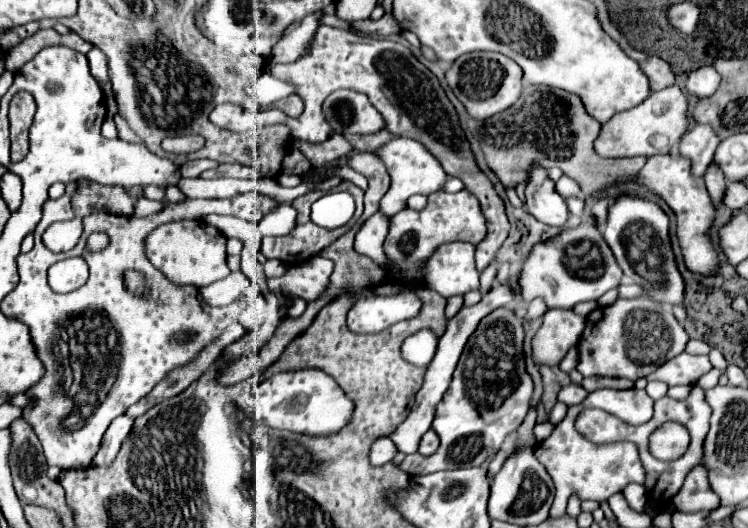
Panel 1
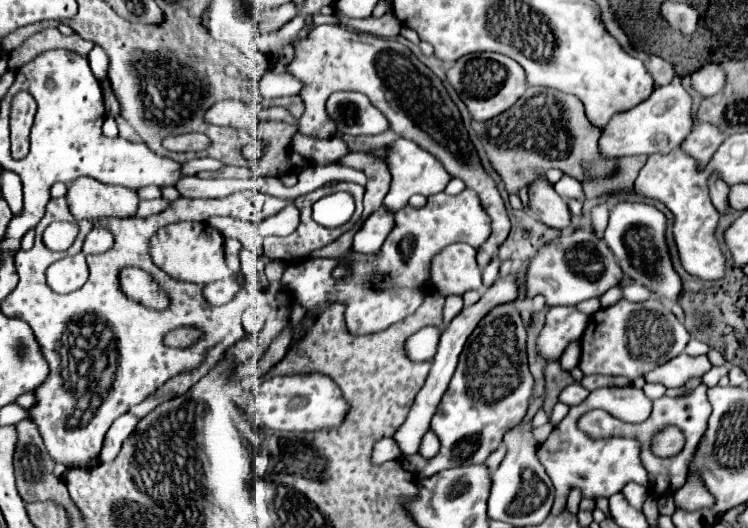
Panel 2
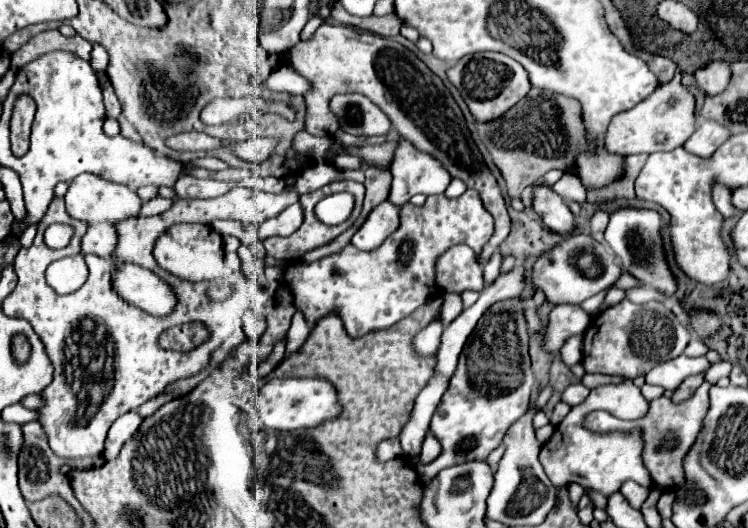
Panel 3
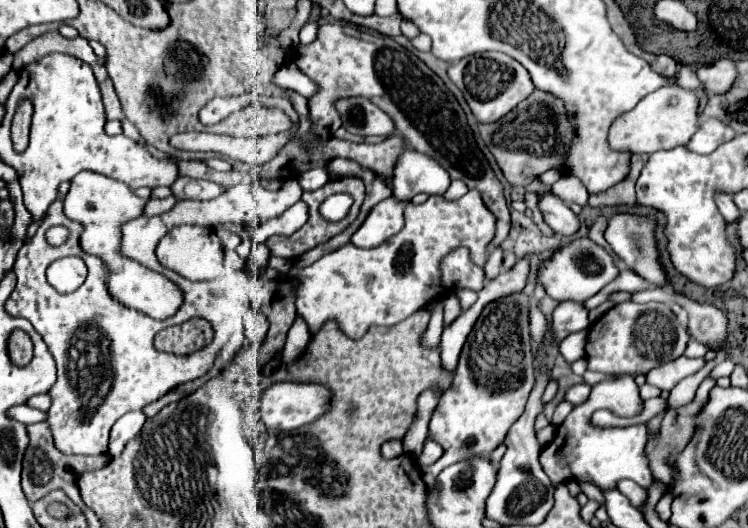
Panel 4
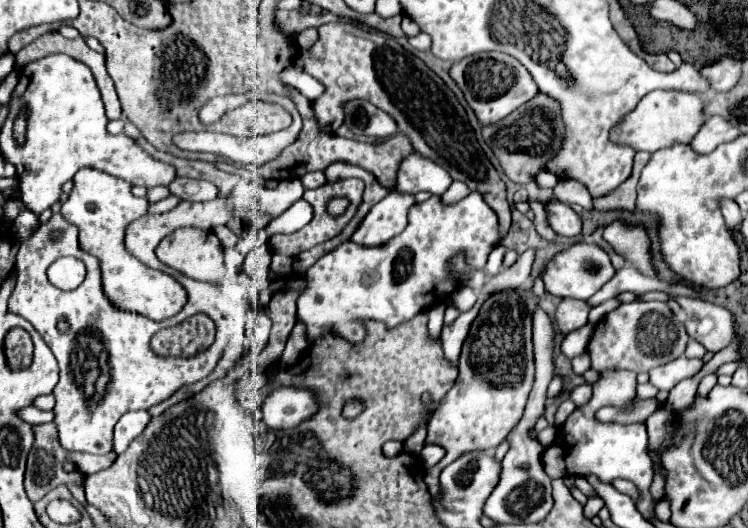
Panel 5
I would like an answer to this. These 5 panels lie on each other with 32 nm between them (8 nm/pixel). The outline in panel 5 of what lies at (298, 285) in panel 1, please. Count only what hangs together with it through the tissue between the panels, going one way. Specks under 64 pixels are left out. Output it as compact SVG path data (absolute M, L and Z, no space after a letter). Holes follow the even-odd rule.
M472 192L454 206L442 204L438 196L414 204L408 214L408 228L390 242L365 247L348 240L320 258L304 274L308 288L298 300L298 320L306 326L308 342L312 344L324 334L334 334L348 342L359 343L366 336L366 328L362 326L366 318L396 328L420 312L444 304L460 286L448 262L456 254L464 254L468 262L472 262L472 270L484 270L488 254L498 242L498 216L484 202L480 192Z

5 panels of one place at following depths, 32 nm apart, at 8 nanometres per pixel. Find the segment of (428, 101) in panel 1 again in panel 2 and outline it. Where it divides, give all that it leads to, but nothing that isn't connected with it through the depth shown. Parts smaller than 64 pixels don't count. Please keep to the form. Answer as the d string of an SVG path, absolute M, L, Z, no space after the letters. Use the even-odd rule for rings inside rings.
M322 24L312 30L308 40L296 46L294 60L290 64L276 64L274 70L286 70L304 80L304 92L300 92L300 96L306 104L306 112L298 120L298 130L312 138L330 138L336 132L336 124L332 124L330 116L326 116L326 100L330 98L330 94L340 90L366 94L370 102L380 108L380 112L384 112L390 128L398 136L416 142L422 150L438 158L450 176L460 178L466 188L478 192L482 208L492 218L492 236L480 248L478 264L480 268L484 268L492 260L510 232L504 200L496 188L496 182L480 164L478 152L464 128L458 106L448 96L440 78L428 66L424 66L406 46L392 38L356 32L346 26Z

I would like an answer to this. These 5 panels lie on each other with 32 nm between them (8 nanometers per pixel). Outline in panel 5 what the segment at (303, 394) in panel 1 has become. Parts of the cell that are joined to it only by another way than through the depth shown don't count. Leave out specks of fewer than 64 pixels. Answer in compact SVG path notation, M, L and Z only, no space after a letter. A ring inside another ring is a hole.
M276 388L264 402L264 422L270 428L294 428L312 412L316 412L318 400L314 392L300 388Z

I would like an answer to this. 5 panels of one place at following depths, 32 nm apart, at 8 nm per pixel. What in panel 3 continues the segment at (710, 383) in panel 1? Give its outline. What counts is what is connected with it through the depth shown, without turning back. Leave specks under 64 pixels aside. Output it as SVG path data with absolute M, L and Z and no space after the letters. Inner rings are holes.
M712 364L712 368L706 372L706 380L712 380L716 384L722 376L728 376L732 370L732 364Z

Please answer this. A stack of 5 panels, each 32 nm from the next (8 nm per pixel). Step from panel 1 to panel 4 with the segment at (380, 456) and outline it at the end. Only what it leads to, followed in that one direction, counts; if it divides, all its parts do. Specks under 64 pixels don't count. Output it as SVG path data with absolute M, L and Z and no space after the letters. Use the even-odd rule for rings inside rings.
M388 440L384 446L382 446L382 456L384 458L396 458L400 456L404 450L402 450L402 442L400 440Z

